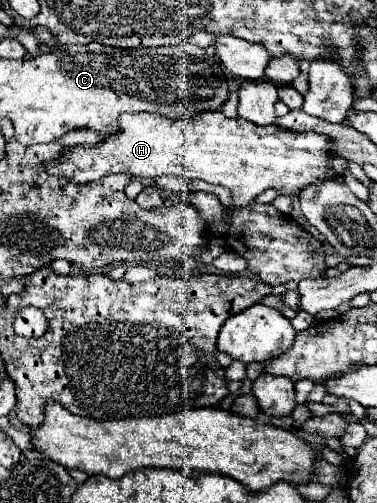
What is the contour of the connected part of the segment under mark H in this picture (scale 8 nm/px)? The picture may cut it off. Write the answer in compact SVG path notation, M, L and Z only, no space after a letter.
M148 111L120 117L120 131L102 139L96 147L74 147L58 159L46 161L44 171L66 177L72 183L92 183L110 173L128 173L140 179L162 175L202 179L232 191L232 207L252 203L262 191L274 187L282 195L296 195L300 189L322 179L336 177L326 165L330 155L328 139L312 131L288 131L276 125L256 125L246 119L228 119L222 111L204 111L200 119L178 123Z

